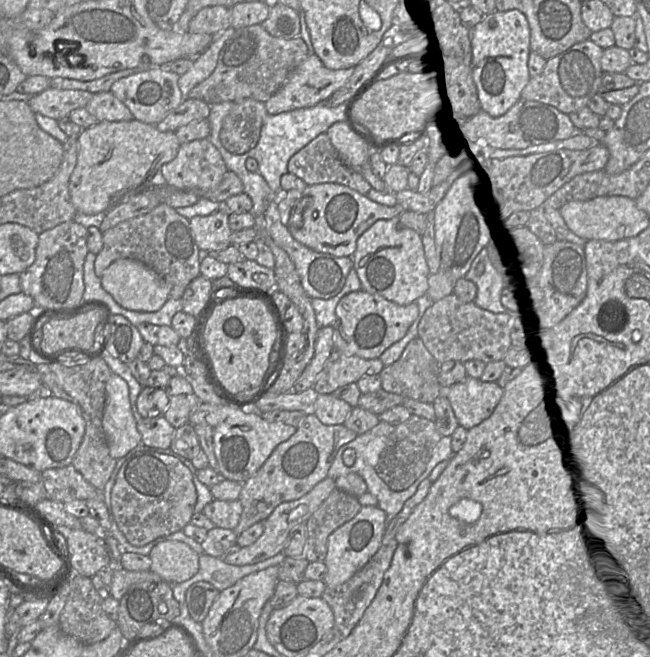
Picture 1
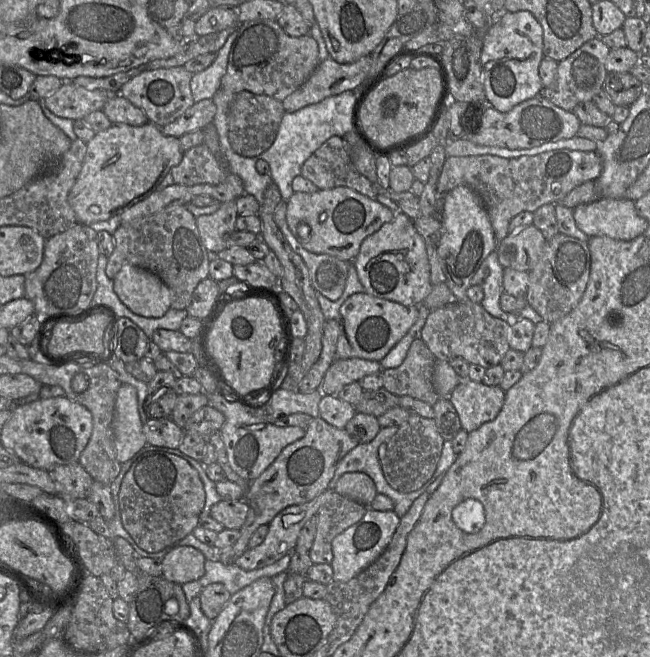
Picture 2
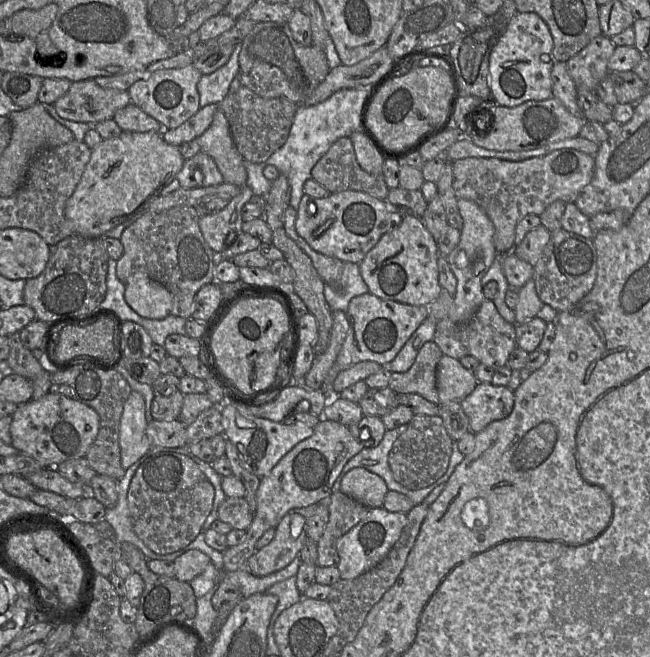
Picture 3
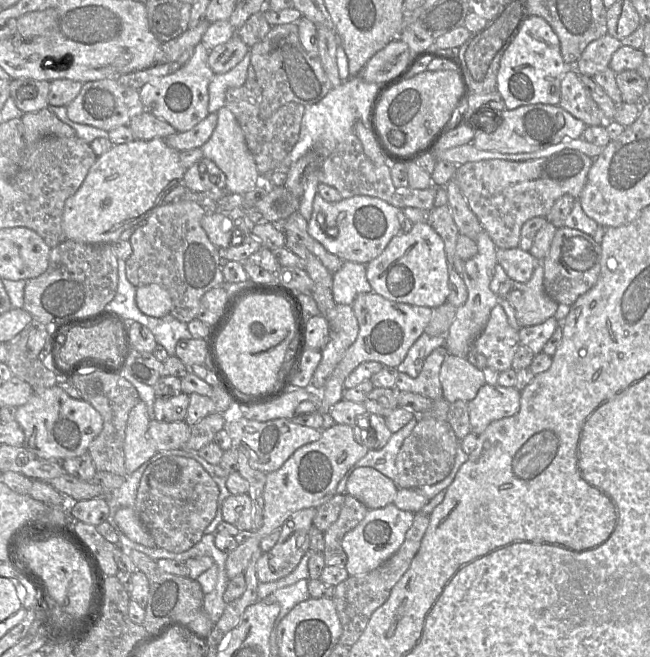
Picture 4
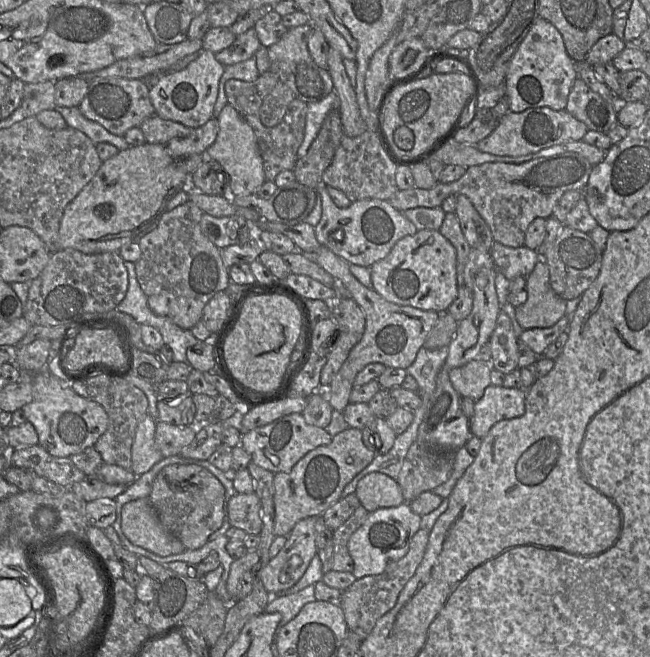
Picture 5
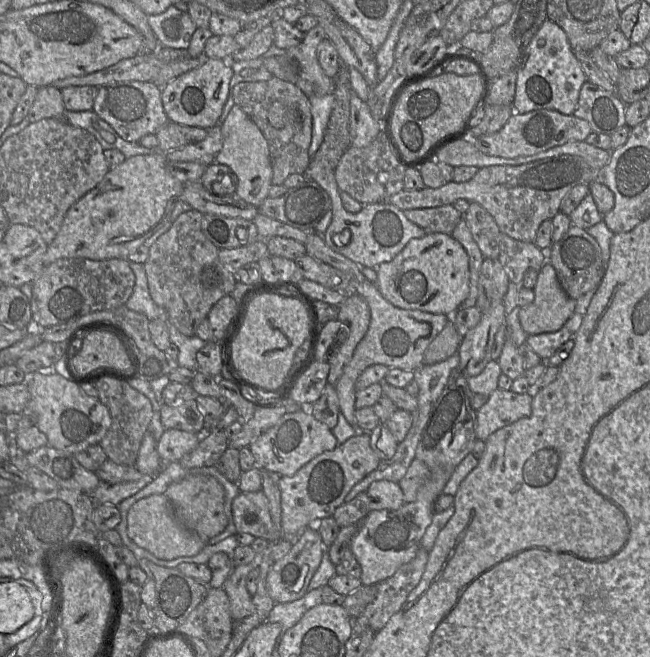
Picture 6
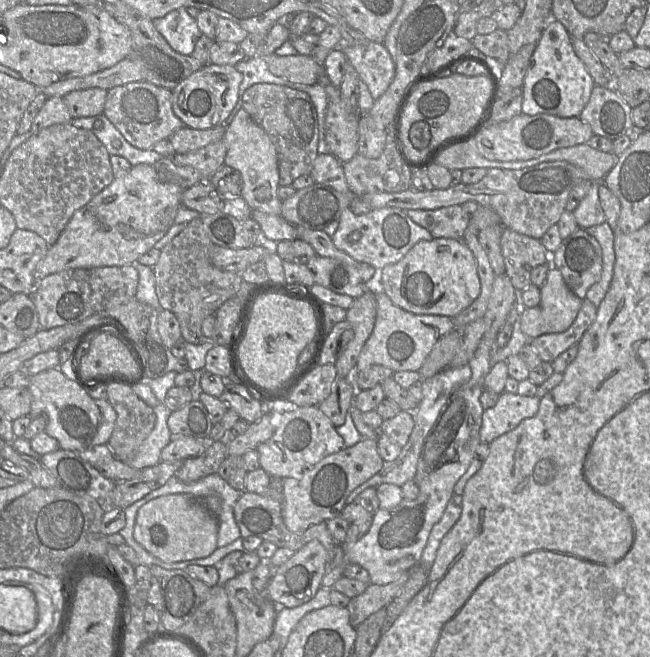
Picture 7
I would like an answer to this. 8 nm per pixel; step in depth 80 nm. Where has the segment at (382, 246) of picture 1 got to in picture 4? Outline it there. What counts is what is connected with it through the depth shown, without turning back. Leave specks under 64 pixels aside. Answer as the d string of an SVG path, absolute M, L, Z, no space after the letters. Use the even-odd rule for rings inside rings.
M415 223L405 234L391 239L385 250L366 264L366 278L374 293L390 301L436 308L447 302L449 295L448 261L442 238L428 223Z

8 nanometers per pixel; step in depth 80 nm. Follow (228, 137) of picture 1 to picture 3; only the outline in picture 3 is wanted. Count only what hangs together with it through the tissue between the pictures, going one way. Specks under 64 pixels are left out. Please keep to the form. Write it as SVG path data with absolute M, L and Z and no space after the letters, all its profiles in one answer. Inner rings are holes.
M247 87L228 92L218 105L229 122L234 144L247 161L264 163L286 142L298 104L286 98L262 97Z

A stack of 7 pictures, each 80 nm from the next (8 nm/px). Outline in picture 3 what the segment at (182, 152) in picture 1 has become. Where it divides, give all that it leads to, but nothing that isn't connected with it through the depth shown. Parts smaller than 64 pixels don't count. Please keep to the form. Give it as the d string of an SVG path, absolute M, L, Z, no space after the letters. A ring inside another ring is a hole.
M202 151L184 161L176 178L183 188L214 186L224 182L215 161Z

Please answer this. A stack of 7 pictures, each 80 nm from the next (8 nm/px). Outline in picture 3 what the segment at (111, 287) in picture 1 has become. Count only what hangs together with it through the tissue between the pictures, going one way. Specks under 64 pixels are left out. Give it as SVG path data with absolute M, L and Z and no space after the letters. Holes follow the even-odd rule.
M139 272L130 275L124 284L125 301L140 316L163 319L171 314L172 296L161 283Z

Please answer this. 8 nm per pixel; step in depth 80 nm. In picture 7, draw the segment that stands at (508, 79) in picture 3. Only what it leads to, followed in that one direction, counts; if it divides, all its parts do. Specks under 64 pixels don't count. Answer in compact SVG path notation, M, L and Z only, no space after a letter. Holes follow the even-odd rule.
M557 20L549 21L537 42L521 87L522 114L579 117L590 99L594 86L591 75L574 51L572 38L566 28Z

